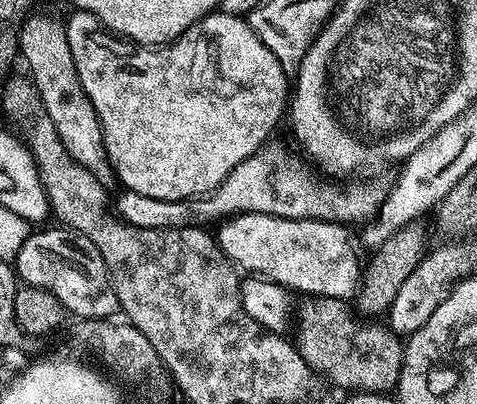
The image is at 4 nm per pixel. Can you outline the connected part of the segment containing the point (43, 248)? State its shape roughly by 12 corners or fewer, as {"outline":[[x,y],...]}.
{"outline":[[65,226],[29,233],[23,285],[71,317],[117,317],[100,250]]}

